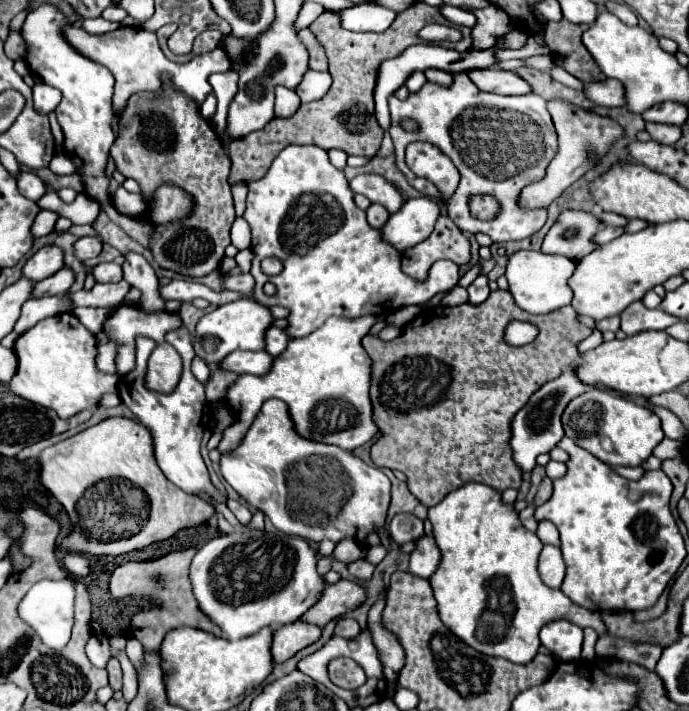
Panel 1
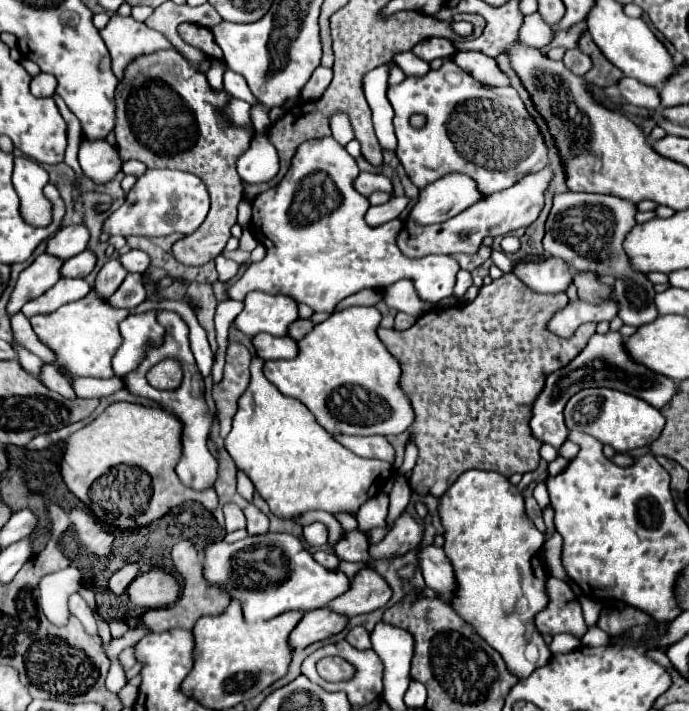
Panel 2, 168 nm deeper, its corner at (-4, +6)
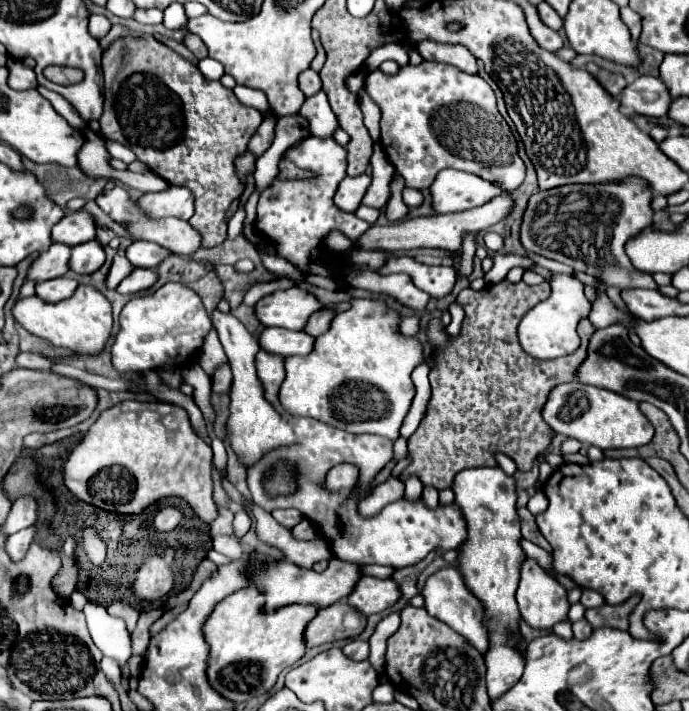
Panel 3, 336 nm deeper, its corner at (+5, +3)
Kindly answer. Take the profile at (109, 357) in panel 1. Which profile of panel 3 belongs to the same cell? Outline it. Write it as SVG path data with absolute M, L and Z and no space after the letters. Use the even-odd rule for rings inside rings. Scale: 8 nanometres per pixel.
M165 283L153 293L133 297L123 307L121 329L113 343L113 365L121 373L137 373L165 365L185 367L195 357L195 351L201 349L203 339L211 329L213 323L201 297L183 283Z

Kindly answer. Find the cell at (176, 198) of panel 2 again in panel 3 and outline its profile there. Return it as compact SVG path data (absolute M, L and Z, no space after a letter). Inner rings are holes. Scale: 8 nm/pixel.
M171 185L161 193L145 193L139 199L139 207L151 217L177 217L187 221L193 215L193 193L185 187Z

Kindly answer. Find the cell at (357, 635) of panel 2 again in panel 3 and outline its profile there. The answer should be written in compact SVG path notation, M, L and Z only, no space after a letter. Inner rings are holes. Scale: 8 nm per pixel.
M349 641L345 647L343 647L343 653L353 659L353 661L365 661L369 657L369 643L365 641Z

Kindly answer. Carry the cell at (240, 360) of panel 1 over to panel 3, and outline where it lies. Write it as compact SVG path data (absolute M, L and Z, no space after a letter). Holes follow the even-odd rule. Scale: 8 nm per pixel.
M267 327L259 337L259 345L263 349L283 357L309 355L313 351L313 341L315 337L305 331L287 331L281 327Z

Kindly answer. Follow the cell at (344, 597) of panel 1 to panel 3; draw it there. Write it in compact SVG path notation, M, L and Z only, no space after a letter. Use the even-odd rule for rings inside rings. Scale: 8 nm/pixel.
M365 575L359 579L355 591L349 595L349 603L363 615L373 615L393 607L399 597L399 585L393 579L377 579Z

